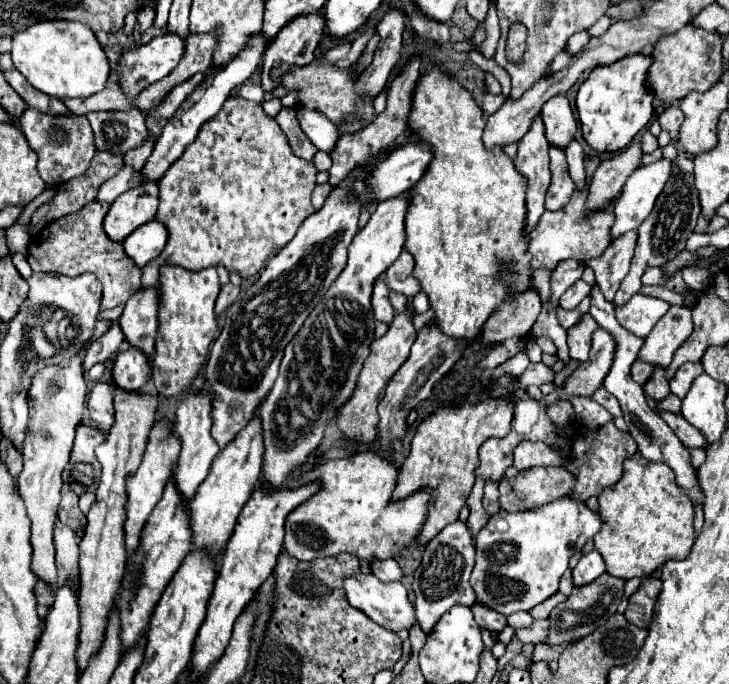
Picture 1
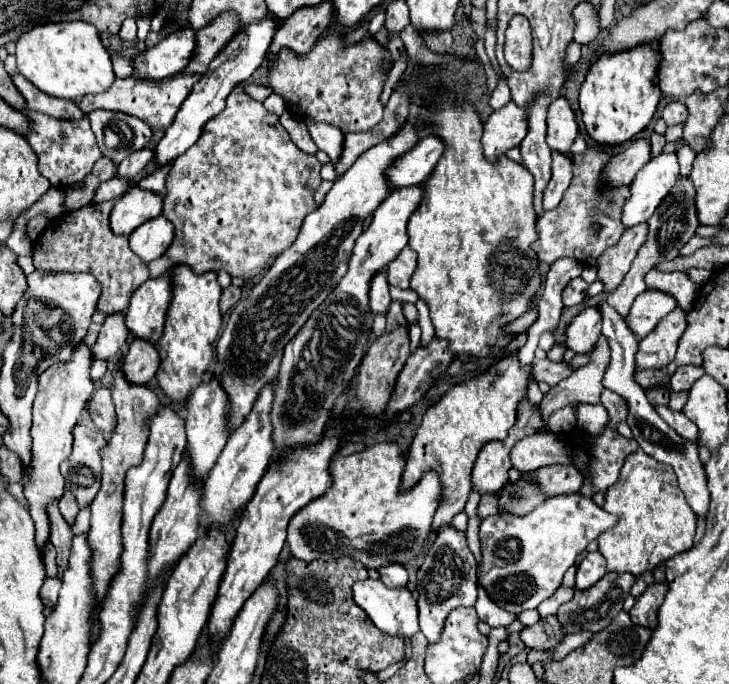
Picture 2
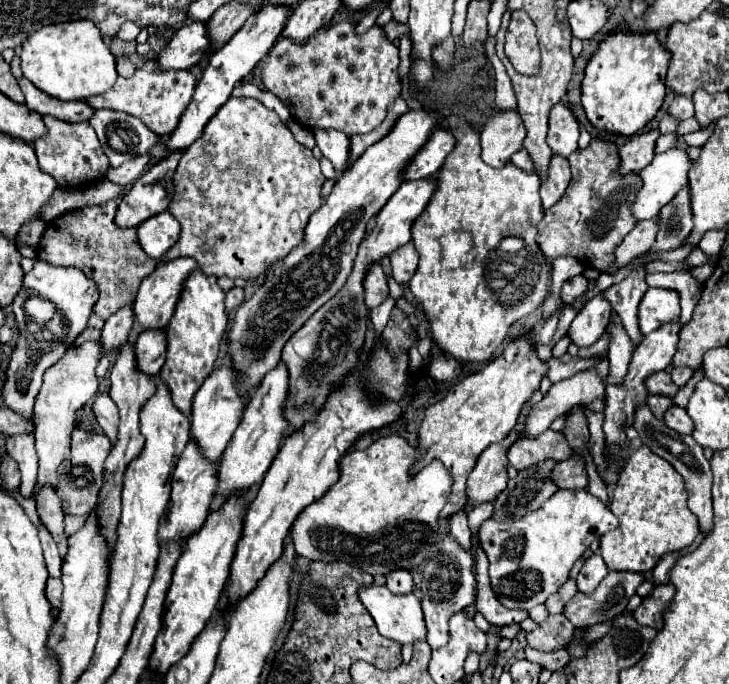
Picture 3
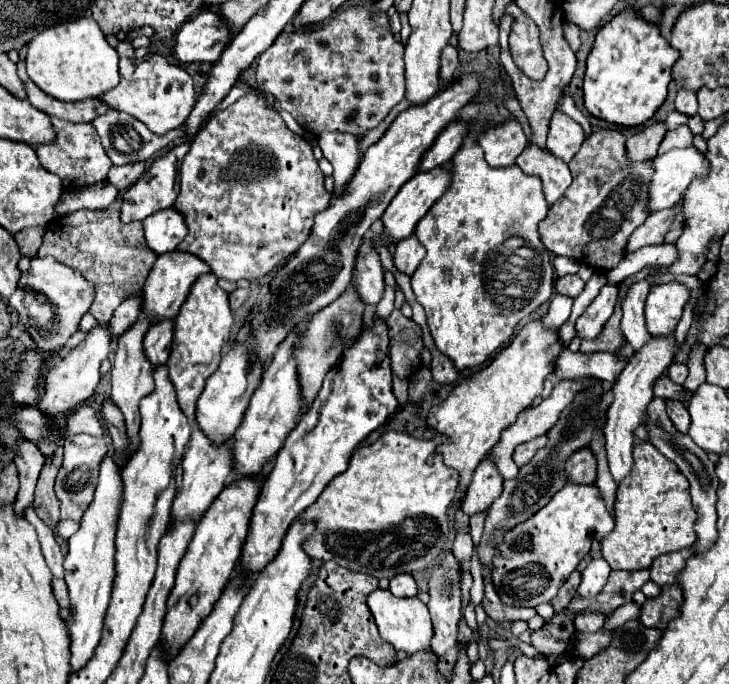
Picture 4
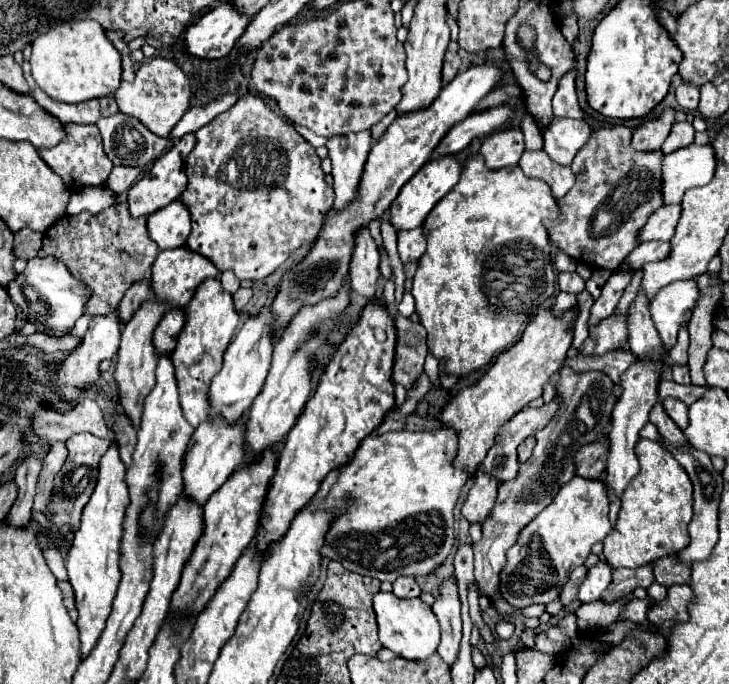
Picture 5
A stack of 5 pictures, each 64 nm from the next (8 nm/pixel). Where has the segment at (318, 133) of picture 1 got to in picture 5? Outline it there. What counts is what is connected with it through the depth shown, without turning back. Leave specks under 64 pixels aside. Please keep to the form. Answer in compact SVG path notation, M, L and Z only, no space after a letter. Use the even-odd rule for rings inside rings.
M370 130L366 132L356 132L356 134L348 134L346 138L342 136L332 136L326 142L328 148L328 158L332 160L332 178L334 178L334 192L336 192L336 200L334 200L334 208L342 210L346 208L356 196L358 196L358 182L364 170L364 162L368 158L372 146L372 138L370 138Z

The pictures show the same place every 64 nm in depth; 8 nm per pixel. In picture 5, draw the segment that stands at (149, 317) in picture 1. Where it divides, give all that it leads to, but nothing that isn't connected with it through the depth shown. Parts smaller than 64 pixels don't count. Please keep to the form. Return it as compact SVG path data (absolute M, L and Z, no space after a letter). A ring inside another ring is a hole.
M186 246L174 248L174 250L162 250L152 264L152 276L150 276L150 286L154 292L154 298L160 302L166 302L170 308L184 308L190 298L194 296L194 290L198 284L210 276L220 276L218 268L204 256L190 252Z

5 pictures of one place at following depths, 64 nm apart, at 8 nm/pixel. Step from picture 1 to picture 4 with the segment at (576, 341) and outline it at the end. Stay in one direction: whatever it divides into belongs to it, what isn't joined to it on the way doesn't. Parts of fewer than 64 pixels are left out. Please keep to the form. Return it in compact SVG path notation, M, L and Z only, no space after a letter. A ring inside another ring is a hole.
M606 284L600 290L600 294L592 300L592 304L584 310L584 314L576 320L574 330L580 340L594 340L602 332L604 324L614 312L618 292L620 292L618 284Z

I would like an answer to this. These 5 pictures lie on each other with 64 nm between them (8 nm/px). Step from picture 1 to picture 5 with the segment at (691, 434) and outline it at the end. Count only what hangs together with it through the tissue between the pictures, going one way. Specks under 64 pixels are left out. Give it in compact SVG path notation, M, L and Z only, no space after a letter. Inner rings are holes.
M666 398L664 400L664 410L666 414L676 422L676 426L680 430L684 430L688 426L688 406L676 398Z

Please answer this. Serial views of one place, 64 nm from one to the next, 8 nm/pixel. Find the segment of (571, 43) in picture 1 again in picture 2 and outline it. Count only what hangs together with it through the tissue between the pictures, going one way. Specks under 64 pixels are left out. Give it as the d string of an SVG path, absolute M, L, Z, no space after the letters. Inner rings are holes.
M580 4L574 10L576 16L576 30L574 30L574 42L584 46L590 44L598 36L598 16L592 10L590 4Z

